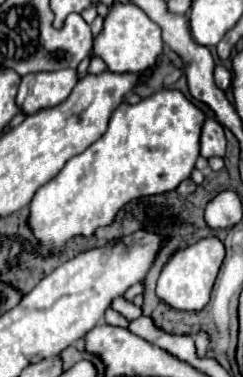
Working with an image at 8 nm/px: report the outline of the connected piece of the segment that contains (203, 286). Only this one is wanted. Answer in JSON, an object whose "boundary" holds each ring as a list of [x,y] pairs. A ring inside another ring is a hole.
{"boundary":[[[218,237],[200,239],[198,243],[174,253],[174,257],[164,265],[164,269],[158,277],[156,295],[174,309],[182,309],[182,311],[200,311],[200,309],[204,309],[210,301],[212,285],[216,281],[216,275],[218,275],[218,269],[222,265],[222,261],[224,261],[222,241]]]}

